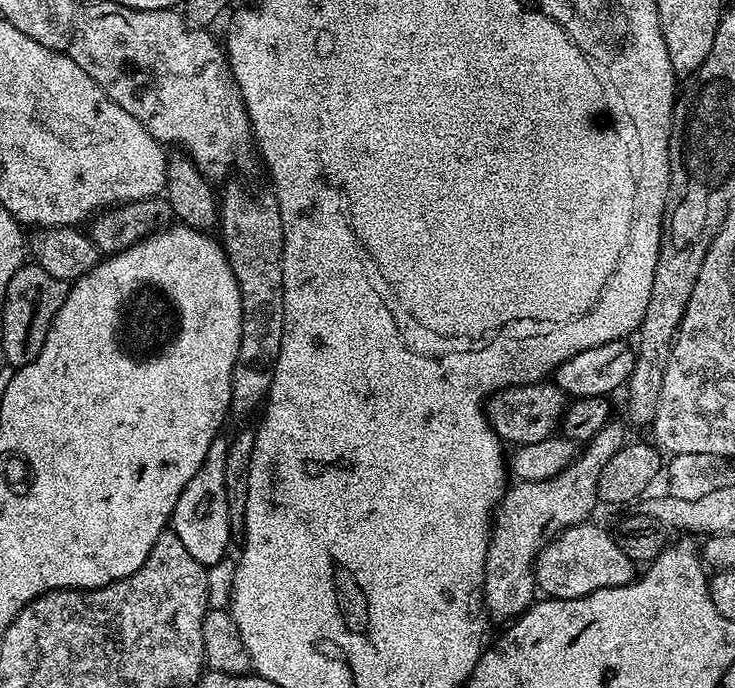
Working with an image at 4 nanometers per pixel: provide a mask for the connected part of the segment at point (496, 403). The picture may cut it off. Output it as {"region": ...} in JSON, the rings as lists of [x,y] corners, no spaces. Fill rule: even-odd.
{"region":[[[555,383],[517,384],[493,392],[486,401],[486,415],[501,441],[519,446],[530,442],[542,442],[547,436],[553,435],[559,429],[560,420],[569,403],[569,397],[565,396]]]}

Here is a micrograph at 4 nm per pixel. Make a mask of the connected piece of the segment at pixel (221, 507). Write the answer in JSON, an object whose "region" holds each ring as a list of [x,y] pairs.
{"region":[[[218,438],[210,442],[210,450],[194,478],[186,482],[182,494],[178,494],[178,502],[174,502],[174,510],[170,521],[170,530],[186,546],[191,556],[200,564],[211,566],[224,556],[228,548],[228,539],[233,539],[230,530],[230,514],[226,502],[226,454],[228,440]]]}

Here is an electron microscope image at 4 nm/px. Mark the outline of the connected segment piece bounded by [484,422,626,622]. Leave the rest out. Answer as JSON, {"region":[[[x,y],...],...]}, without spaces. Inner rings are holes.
{"region":[[[609,422],[593,440],[587,441],[572,460],[554,478],[540,482],[521,480],[505,491],[494,509],[484,563],[484,607],[496,620],[511,622],[531,608],[538,596],[534,565],[536,555],[570,526],[583,524],[598,505],[598,474],[602,466],[624,447],[623,423]]]}

